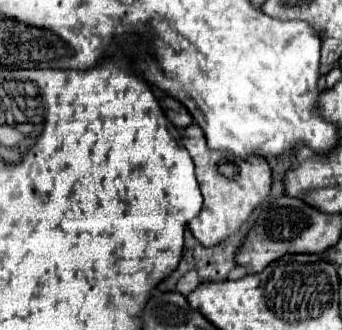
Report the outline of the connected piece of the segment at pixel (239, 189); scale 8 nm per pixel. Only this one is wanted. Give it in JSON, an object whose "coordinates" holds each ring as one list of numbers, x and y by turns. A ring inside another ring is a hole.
{"coordinates":[[192,124,184,128,182,142,188,148,194,164,196,164,196,176,198,184,204,196,204,206,196,218,190,220,190,230,198,242,204,246,214,246,222,242,224,238,232,236,250,216,250,212,268,198,270,184,272,184,272,172,264,158,248,158,244,162,242,158,236,158,234,154,228,154,226,150,208,150,206,138,198,124]]}

